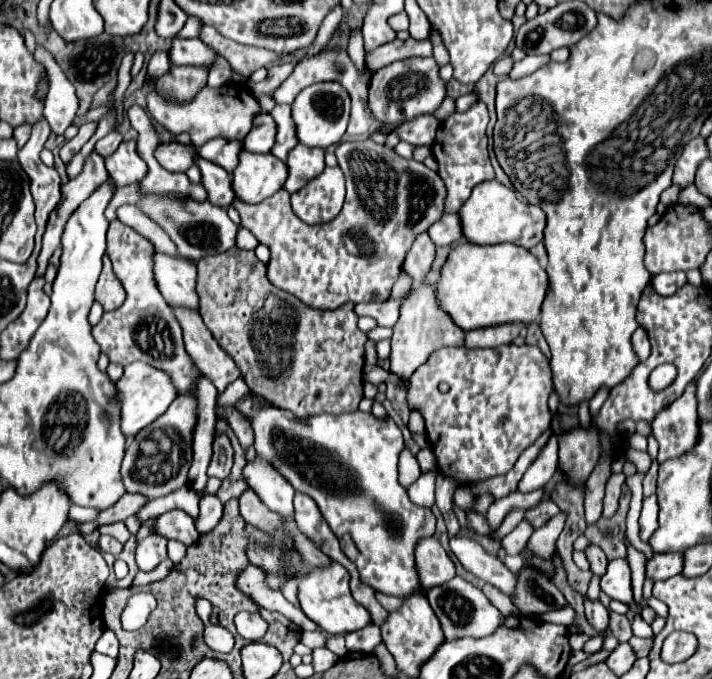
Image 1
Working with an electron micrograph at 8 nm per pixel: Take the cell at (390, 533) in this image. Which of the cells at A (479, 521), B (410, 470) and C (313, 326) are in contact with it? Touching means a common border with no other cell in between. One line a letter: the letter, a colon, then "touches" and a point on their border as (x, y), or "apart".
A: apart
B: touches (397, 468)
C: touches (310, 416)

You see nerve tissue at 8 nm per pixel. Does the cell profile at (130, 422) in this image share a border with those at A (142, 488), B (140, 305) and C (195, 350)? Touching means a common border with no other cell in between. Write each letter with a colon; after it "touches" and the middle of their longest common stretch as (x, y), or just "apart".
A: touches (157, 417)
B: touches (160, 369)
C: apart

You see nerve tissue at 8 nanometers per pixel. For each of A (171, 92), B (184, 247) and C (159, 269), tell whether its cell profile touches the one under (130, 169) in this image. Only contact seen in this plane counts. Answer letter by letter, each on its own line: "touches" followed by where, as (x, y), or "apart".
A: apart
B: touches (127, 184)
C: apart

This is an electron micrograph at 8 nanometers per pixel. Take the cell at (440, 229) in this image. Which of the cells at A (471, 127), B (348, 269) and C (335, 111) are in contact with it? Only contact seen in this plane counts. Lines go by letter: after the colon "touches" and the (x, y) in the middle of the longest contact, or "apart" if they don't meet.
A: touches (451, 212)
B: touches (435, 221)
C: apart

